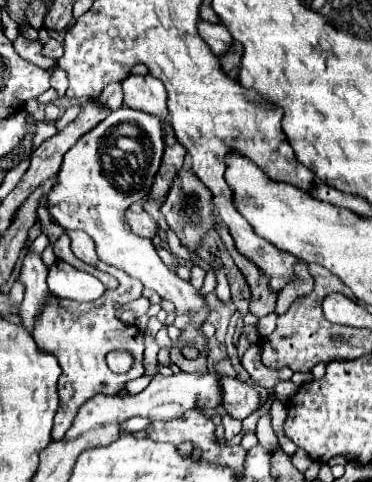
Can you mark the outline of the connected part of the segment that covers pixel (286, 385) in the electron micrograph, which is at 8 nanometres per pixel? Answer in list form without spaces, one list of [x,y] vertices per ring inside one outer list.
[[[286,380],[286,382],[278,382],[276,386],[274,386],[274,392],[276,392],[276,396],[278,396],[278,400],[282,400],[284,404],[296,394],[296,384],[292,382],[292,380]]]

